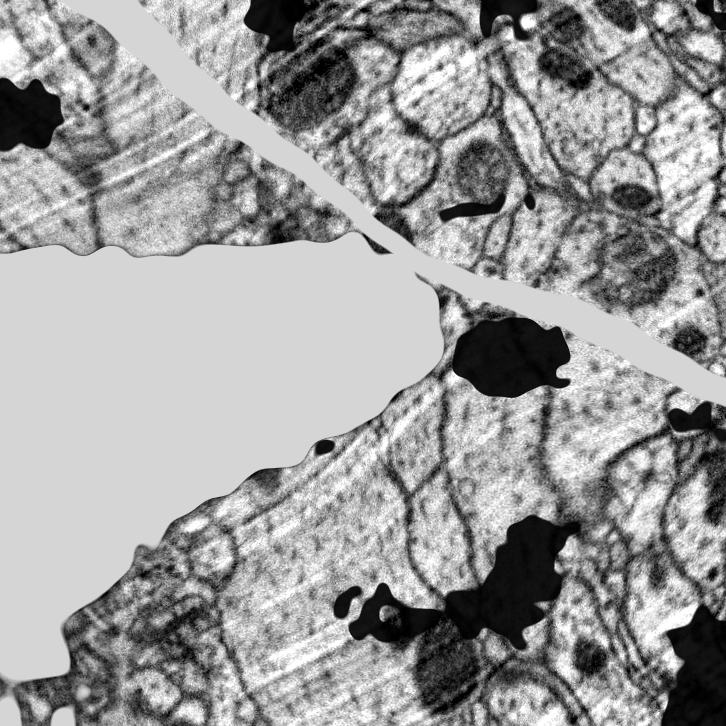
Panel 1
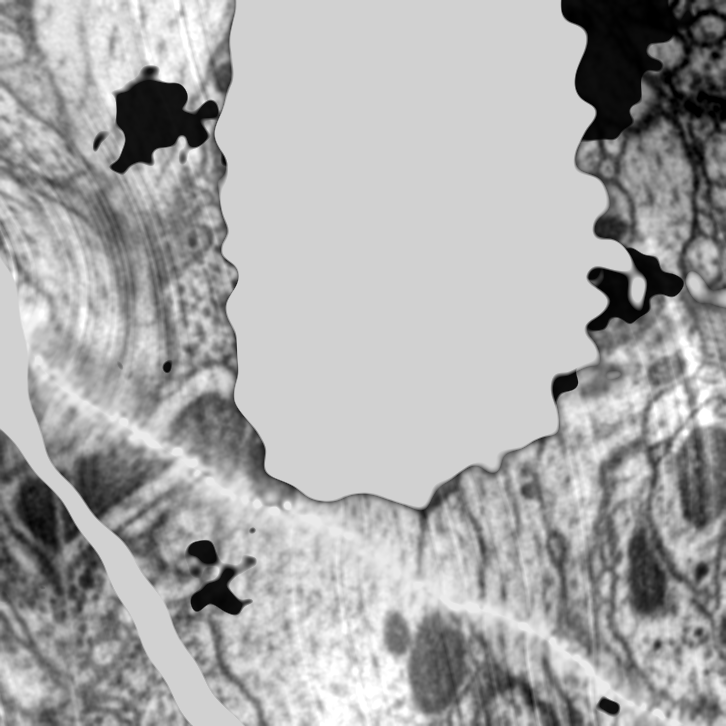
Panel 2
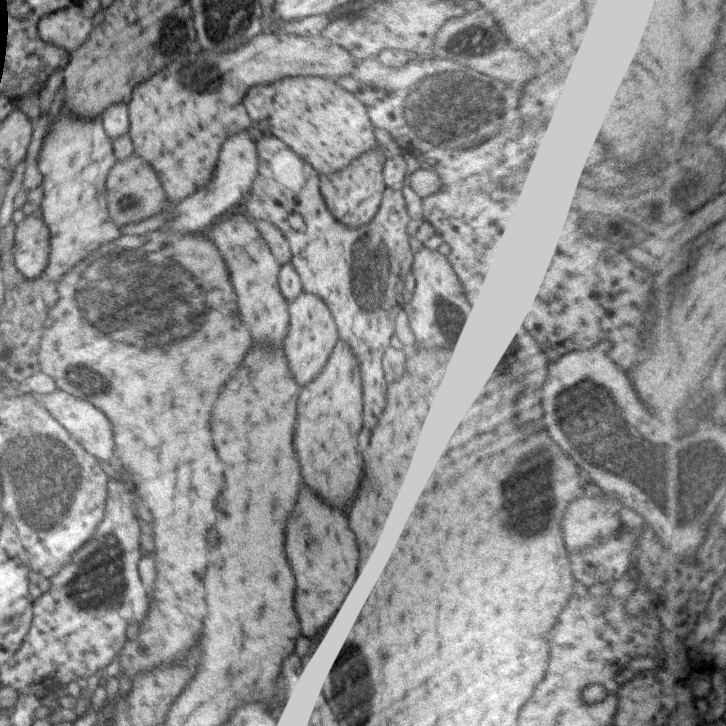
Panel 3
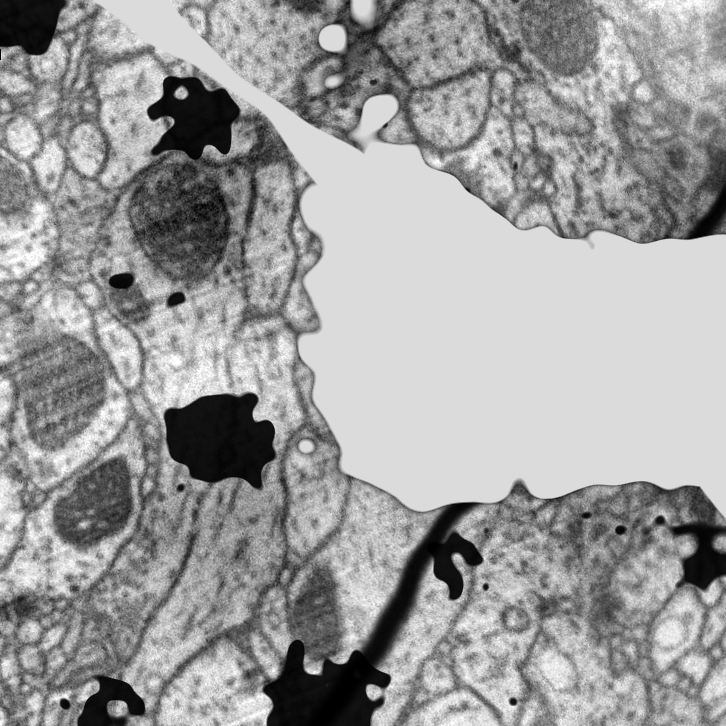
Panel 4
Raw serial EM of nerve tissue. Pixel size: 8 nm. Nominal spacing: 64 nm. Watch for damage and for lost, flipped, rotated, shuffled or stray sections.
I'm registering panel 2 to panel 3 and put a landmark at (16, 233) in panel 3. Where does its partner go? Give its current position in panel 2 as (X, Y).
(716, 243)

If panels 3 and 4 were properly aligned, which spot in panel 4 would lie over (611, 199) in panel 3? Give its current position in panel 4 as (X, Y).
(639, 134)

